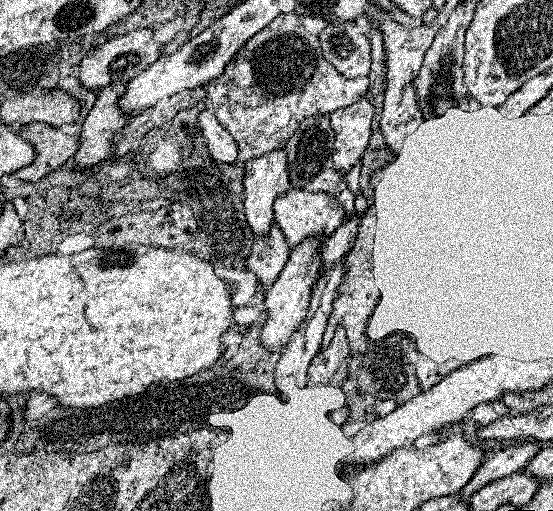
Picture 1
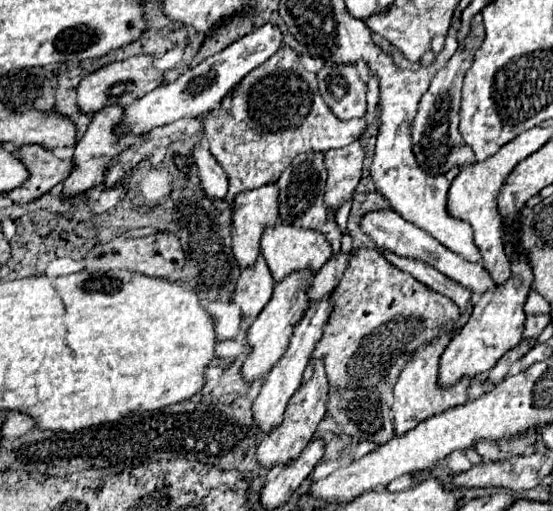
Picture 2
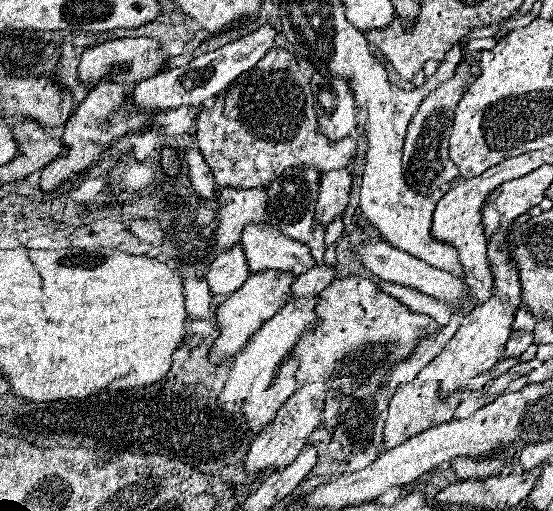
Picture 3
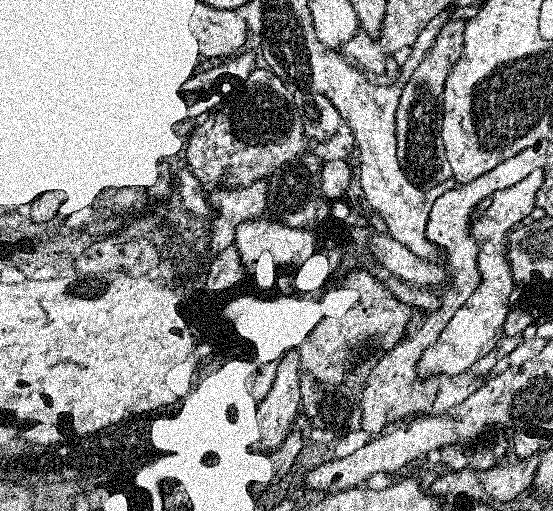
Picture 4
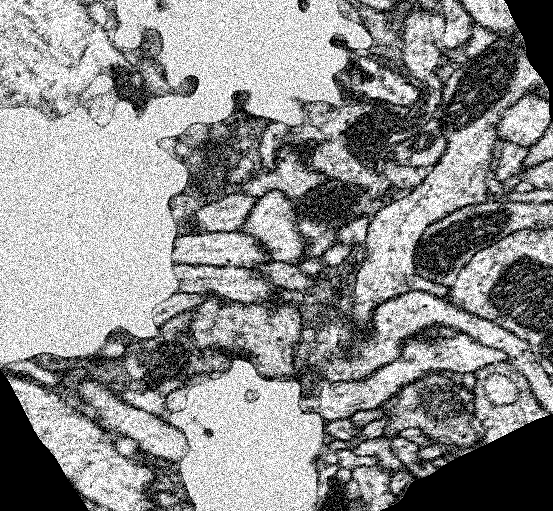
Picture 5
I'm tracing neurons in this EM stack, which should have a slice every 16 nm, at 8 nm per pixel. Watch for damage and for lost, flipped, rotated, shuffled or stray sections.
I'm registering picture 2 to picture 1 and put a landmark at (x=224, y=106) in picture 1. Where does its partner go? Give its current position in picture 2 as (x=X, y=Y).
(x=217, y=139)

